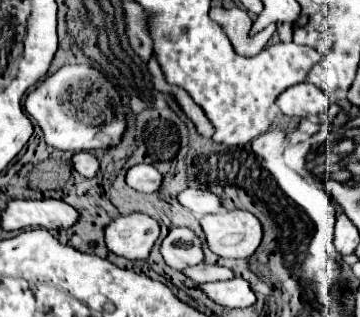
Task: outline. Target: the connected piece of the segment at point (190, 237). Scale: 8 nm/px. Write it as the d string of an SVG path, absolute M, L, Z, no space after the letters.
M169 229L167 237L161 243L161 255L165 263L173 269L185 269L189 265L197 265L203 259L201 239L195 237L189 229Z

